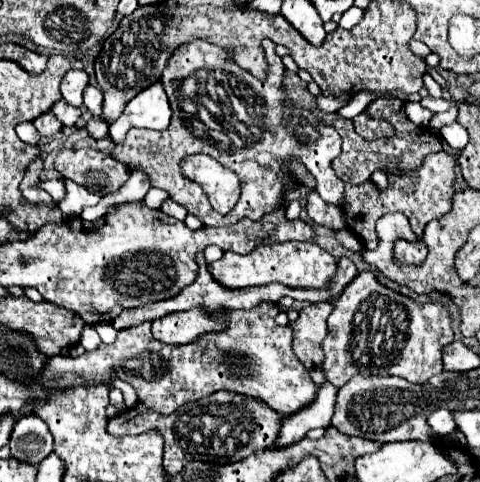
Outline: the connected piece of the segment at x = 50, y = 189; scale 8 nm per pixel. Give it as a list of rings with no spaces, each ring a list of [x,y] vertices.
[[[48,179],[48,181],[38,181],[38,187],[44,189],[46,193],[50,193],[54,197],[54,201],[58,203],[64,197],[64,183],[62,179]]]

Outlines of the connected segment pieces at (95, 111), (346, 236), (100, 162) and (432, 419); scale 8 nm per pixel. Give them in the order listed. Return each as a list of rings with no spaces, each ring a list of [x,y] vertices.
[[[88,85],[84,89],[84,105],[88,107],[92,115],[100,115],[102,113],[102,91],[94,85]]]
[[[338,231],[338,241],[344,245],[344,247],[348,247],[348,249],[352,249],[352,251],[358,251],[358,249],[362,249],[362,243],[350,233],[350,231]]]
[[[92,147],[62,149],[54,159],[54,167],[62,177],[76,181],[98,197],[116,193],[130,177],[126,165],[120,165],[114,157]]]
[[[436,409],[430,417],[428,417],[428,425],[434,429],[434,433],[446,437],[450,433],[456,431],[456,425],[454,425],[454,417],[452,417],[452,411],[448,409]]]

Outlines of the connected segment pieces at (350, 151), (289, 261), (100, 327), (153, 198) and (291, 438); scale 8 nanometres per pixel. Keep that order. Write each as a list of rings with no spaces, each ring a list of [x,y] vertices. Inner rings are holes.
[[[380,97],[376,99],[370,107],[372,107],[372,113],[374,115],[380,115],[380,117],[386,117],[394,127],[396,127],[396,135],[390,137],[390,139],[378,139],[378,141],[366,141],[362,139],[356,131],[354,131],[354,125],[352,125],[352,119],[342,119],[338,117],[336,113],[328,115],[328,113],[322,113],[316,105],[314,105],[314,99],[310,101],[310,111],[320,117],[322,121],[326,121],[328,125],[332,125],[334,129],[338,129],[340,137],[342,137],[342,153],[334,159],[332,167],[334,167],[334,173],[344,181],[344,183],[350,183],[350,185],[362,185],[362,179],[370,179],[370,175],[378,169],[382,169],[384,173],[388,173],[388,177],[404,177],[406,173],[412,173],[412,171],[418,171],[422,167],[422,161],[426,155],[430,153],[436,153],[442,149],[442,141],[426,127],[420,127],[416,123],[412,123],[408,117],[406,117],[406,105],[408,101],[404,99],[398,99],[398,97]]]
[[[288,241],[288,243],[272,243],[272,245],[258,245],[250,255],[238,255],[234,251],[226,251],[222,259],[208,265],[212,277],[230,289],[242,289],[252,285],[266,285],[266,283],[282,283],[292,289],[326,289],[332,285],[338,263],[336,259],[320,249],[316,243],[302,243],[302,241]]]
[[[98,323],[98,325],[96,325],[96,331],[98,331],[102,343],[114,343],[114,341],[116,341],[116,333],[118,333],[118,331],[114,329],[112,323]]]
[[[152,187],[152,189],[146,193],[146,197],[144,197],[144,205],[150,207],[150,209],[160,209],[162,201],[166,201],[166,199],[168,199],[168,193],[166,193],[166,191]]]
[[[324,383],[322,387],[318,387],[316,401],[312,405],[308,405],[306,409],[290,417],[284,417],[280,437],[274,447],[292,445],[304,439],[306,431],[314,427],[330,427],[330,417],[334,415],[334,405],[336,405],[336,393],[338,393],[338,387],[330,383]]]

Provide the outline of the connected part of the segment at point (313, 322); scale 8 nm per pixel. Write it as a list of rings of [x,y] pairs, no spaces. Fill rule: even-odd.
[[[322,301],[322,303],[312,303],[304,309],[298,311],[298,319],[290,323],[294,329],[294,351],[302,363],[310,361],[310,351],[318,351],[318,371],[312,371],[312,379],[322,385],[326,381],[322,373],[322,339],[328,333],[328,317],[334,311],[334,303]]]

